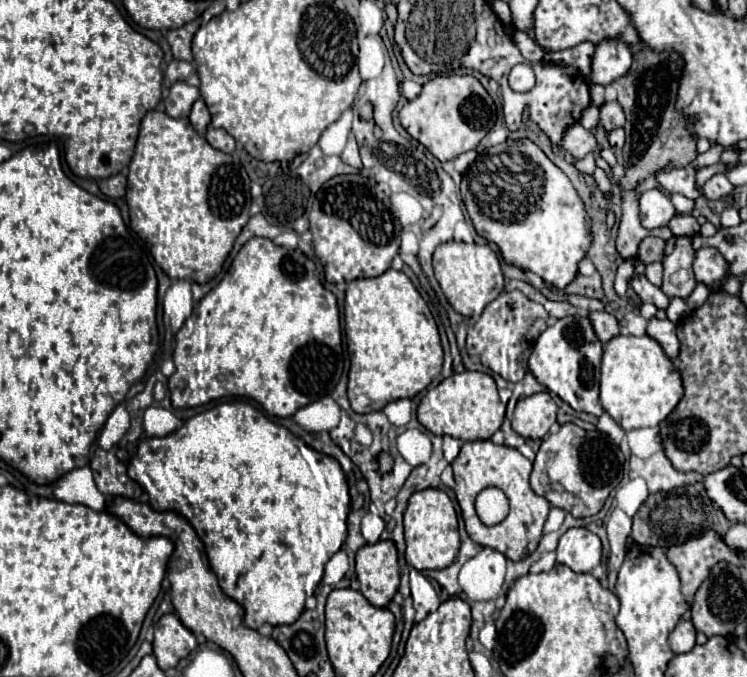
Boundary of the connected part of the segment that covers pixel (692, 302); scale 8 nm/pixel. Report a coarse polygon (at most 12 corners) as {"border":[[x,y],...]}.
{"border":[[697,284],[687,298],[691,310],[699,308],[711,294],[709,286]]}

